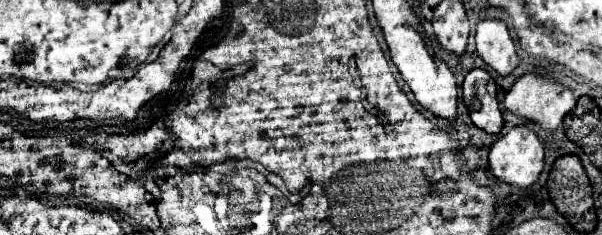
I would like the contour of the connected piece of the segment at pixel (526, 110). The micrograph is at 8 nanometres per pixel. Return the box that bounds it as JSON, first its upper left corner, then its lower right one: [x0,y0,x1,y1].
[504,74,576,132]

